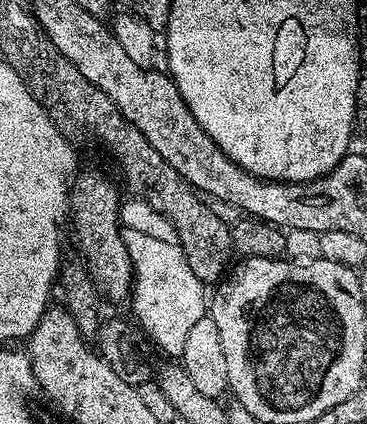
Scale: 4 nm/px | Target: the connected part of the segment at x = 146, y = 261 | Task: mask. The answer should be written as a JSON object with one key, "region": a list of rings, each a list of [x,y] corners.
{"region":[[[125,230],[125,247],[133,261],[133,314],[136,325],[141,327],[151,338],[152,336],[173,356],[180,356],[187,344],[187,332],[199,324],[201,318],[207,314],[207,286],[197,279],[193,265],[189,263],[189,257],[181,249],[177,242],[157,240],[152,236],[146,236],[143,232]]]}

